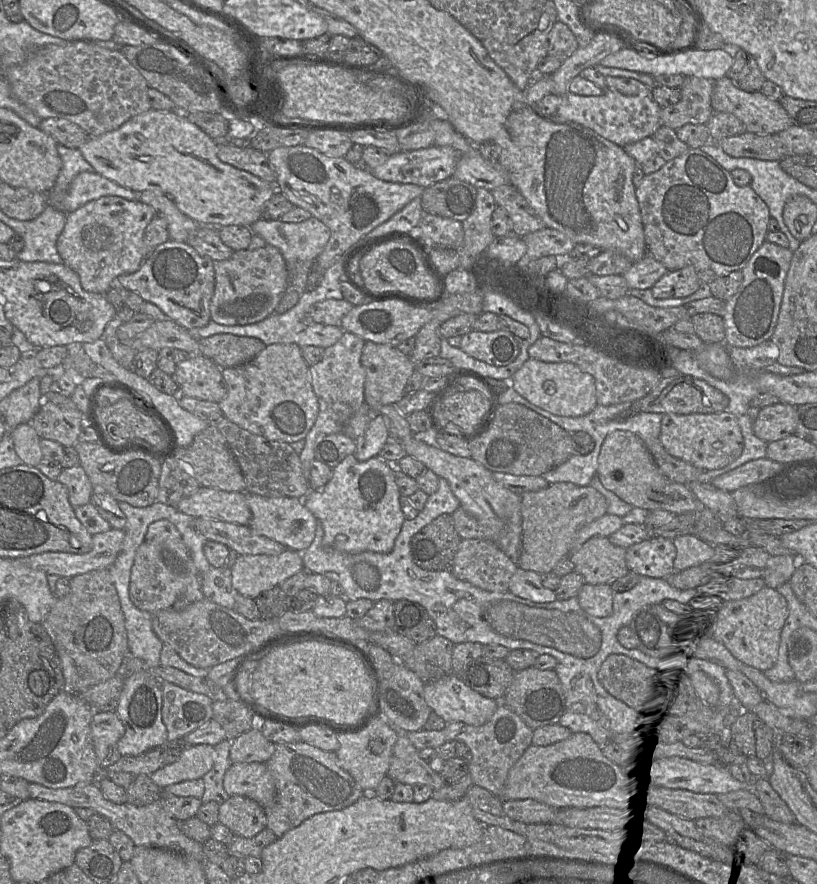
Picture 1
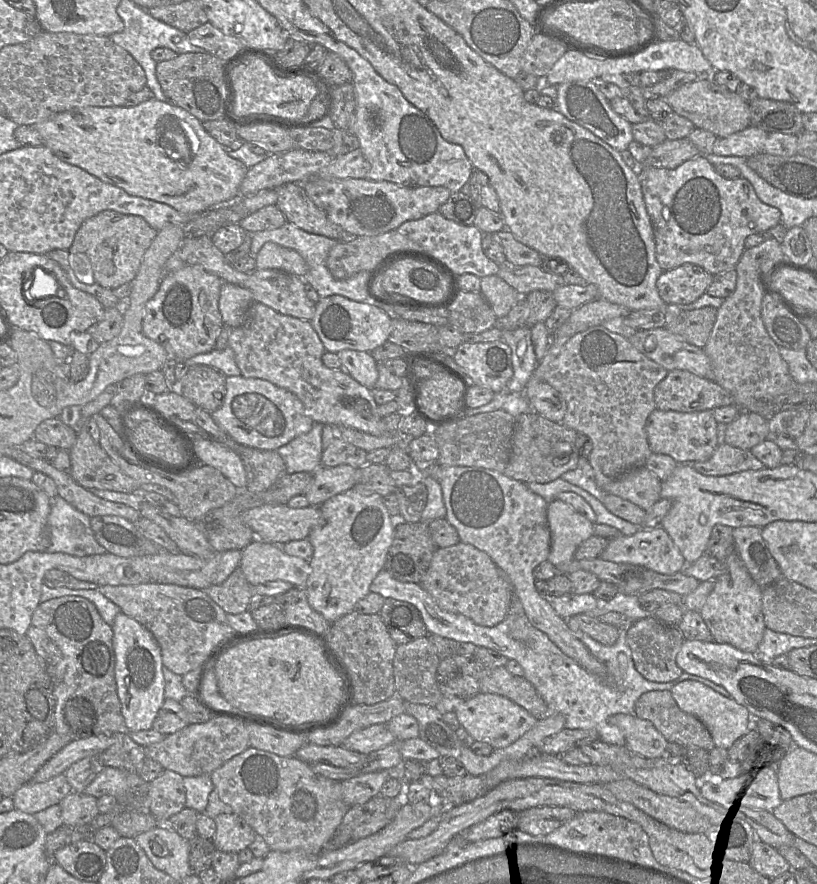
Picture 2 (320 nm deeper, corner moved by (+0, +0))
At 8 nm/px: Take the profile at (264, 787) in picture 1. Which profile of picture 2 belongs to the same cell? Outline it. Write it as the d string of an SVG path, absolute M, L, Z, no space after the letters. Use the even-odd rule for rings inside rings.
M248 747L210 774L219 799L261 836L272 851L302 850L319 855L342 822L349 806L342 798L342 781L312 771L295 757L280 757Z

